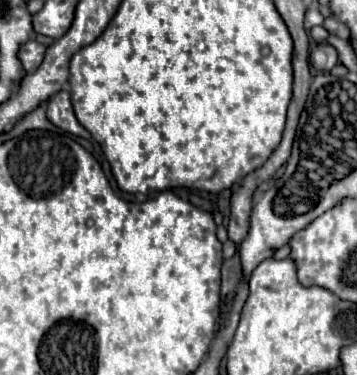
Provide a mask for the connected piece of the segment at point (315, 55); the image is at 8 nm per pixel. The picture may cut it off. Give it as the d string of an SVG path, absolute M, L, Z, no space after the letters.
M316 44L310 52L310 64L320 72L332 70L336 62L338 62L338 54L336 54L336 48L330 44Z

